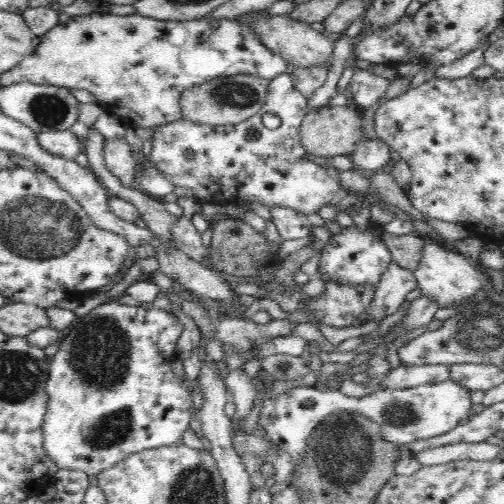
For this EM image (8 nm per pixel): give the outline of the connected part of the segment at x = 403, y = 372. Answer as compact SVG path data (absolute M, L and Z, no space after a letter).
M400 365L379 384L380 389L398 390L421 384L438 384L449 379L449 365Z

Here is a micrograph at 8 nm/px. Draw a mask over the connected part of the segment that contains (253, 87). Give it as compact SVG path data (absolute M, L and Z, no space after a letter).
M242 74L213 78L182 94L180 98L181 119L213 126L238 124L248 120L263 108L268 92L270 92L270 80L268 79Z

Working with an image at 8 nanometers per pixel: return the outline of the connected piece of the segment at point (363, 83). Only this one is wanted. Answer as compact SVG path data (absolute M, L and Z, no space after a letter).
M356 67L349 85L356 108L363 111L385 96L391 81Z

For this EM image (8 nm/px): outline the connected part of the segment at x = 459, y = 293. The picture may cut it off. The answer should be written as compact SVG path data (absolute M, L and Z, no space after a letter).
M419 234L423 240L423 253L420 264L415 270L417 286L421 288L421 294L432 298L441 308L453 308L455 301L466 301L474 296L484 285L492 284L488 274L476 271L470 265L467 258L454 251L450 245L438 243L430 237Z

